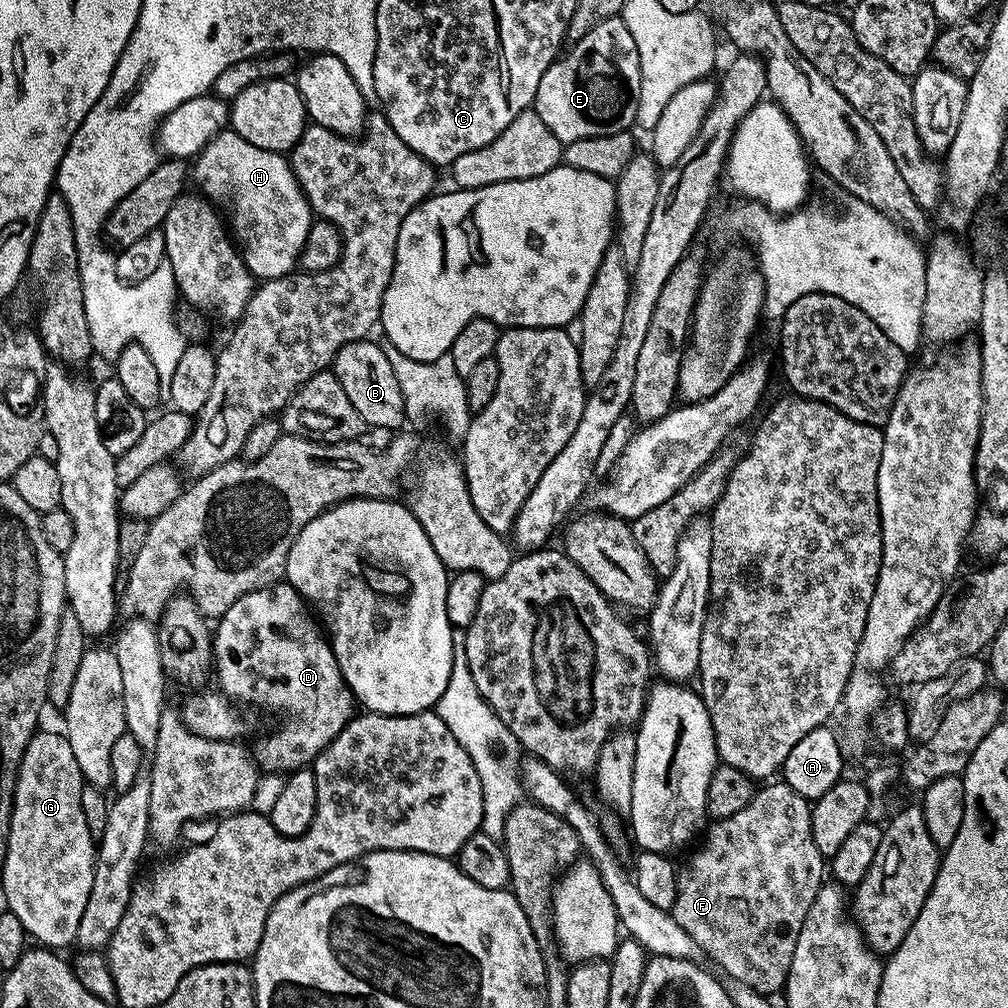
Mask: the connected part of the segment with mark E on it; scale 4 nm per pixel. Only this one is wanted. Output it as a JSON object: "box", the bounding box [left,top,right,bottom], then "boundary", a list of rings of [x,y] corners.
{"box":[534,16,640,145],"boundary":[[[620,16],[601,18],[597,20],[595,26],[593,26],[583,38],[575,41],[571,47],[572,49],[570,49],[569,52],[567,49],[567,51],[557,59],[555,64],[549,66],[546,70],[546,74],[542,74],[542,82],[538,82],[538,90],[536,91],[536,98],[534,101],[534,109],[538,117],[542,118],[542,122],[549,127],[549,130],[559,138],[563,145],[569,144],[570,142],[578,142],[582,138],[609,136],[610,134],[629,131],[629,129],[636,124],[636,115],[638,114],[638,98],[640,97],[640,59],[638,58],[638,46],[634,46],[634,34],[630,34],[626,22]]]}

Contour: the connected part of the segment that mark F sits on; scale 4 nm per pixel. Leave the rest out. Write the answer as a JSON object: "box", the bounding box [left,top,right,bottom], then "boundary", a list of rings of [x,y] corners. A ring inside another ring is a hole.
{"box":[672,782,826,994],"boundary":[[[768,782],[763,785],[753,796],[751,802],[738,814],[730,814],[730,818],[715,821],[708,833],[705,831],[704,848],[700,848],[688,860],[685,868],[679,869],[676,881],[678,882],[678,894],[672,907],[672,917],[698,942],[701,953],[705,957],[709,956],[718,967],[724,971],[723,975],[727,978],[738,978],[738,982],[744,982],[750,986],[750,990],[758,990],[765,994],[779,993],[784,984],[788,981],[790,974],[790,962],[794,958],[794,946],[798,942],[798,930],[802,930],[802,922],[806,922],[806,914],[810,914],[810,906],[814,903],[814,898],[818,894],[821,884],[826,880],[826,857],[820,853],[818,846],[814,846],[814,834],[810,834],[810,814],[812,809],[810,801],[798,794],[788,784],[783,782]]]}

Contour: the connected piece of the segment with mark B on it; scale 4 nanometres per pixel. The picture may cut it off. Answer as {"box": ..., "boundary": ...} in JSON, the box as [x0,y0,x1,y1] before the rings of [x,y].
{"box":[330,338,406,430],"boundary":[[[372,338],[355,340],[346,346],[342,346],[342,350],[338,350],[336,359],[332,361],[330,371],[338,378],[338,382],[342,382],[342,390],[346,390],[346,398],[350,398],[350,403],[354,405],[354,410],[358,410],[358,414],[363,418],[365,425],[376,428],[396,428],[392,430],[400,430],[405,427],[406,419],[404,414],[403,394],[399,389],[398,379],[394,376],[394,369],[390,366],[390,361],[383,353],[381,345],[372,341]]]}

